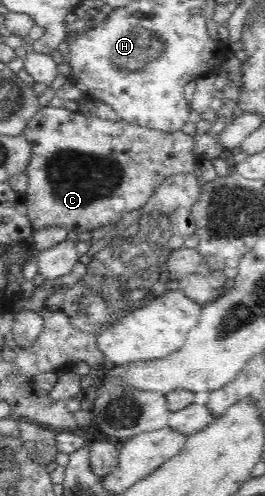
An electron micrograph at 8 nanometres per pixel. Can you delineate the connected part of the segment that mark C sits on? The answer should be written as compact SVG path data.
M64 106L41 108L31 117L23 132L32 151L26 170L29 179L26 195L29 220L34 229L60 225L68 231L92 232L101 225L113 225L124 214L144 207L155 195L155 189L169 177L197 173L204 165L194 152L195 135L182 130L169 133L149 129L121 119L107 120L95 113L86 116L79 110L67 110Z

